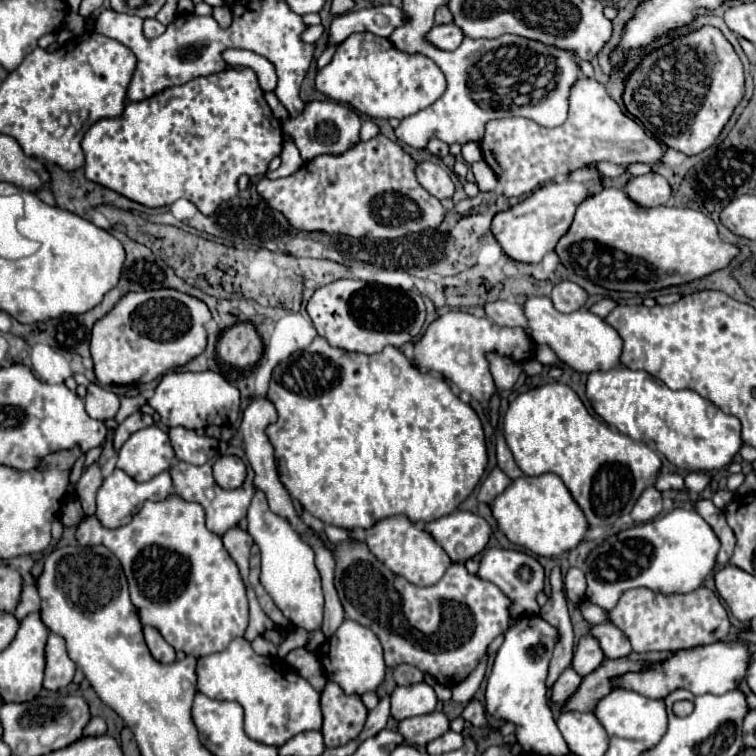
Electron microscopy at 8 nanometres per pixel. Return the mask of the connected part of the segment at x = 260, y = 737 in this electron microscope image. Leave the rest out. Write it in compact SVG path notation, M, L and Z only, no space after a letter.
M243 637L233 639L221 653L197 661L197 689L211 699L237 701L245 709L245 733L257 743L281 747L303 731L321 729L319 693L295 671L275 657L255 655L251 643Z

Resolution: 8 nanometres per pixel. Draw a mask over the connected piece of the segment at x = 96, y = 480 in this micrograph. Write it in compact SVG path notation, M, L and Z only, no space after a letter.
M93 463L91 467L87 467L83 471L81 479L75 485L75 491L77 491L77 497L81 501L85 517L95 515L95 495L97 495L97 489L101 487L101 483L103 483L101 467L97 463Z

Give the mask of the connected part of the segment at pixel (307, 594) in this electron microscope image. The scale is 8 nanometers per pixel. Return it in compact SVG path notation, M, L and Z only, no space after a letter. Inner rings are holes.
M255 491L247 513L247 533L253 537L257 547L261 549L261 583L265 591L275 599L275 605L291 619L295 627L305 631L317 631L323 623L323 591L321 591L321 575L315 567L315 551L311 545L303 541L303 537L287 523L287 519L275 515L263 491Z

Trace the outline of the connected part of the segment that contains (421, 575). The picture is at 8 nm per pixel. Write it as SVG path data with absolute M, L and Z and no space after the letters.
M407 517L381 519L377 525L365 531L365 541L371 553L385 567L389 567L395 575L405 577L413 585L435 585L451 565L449 555L433 541L433 537L423 529L415 527Z

